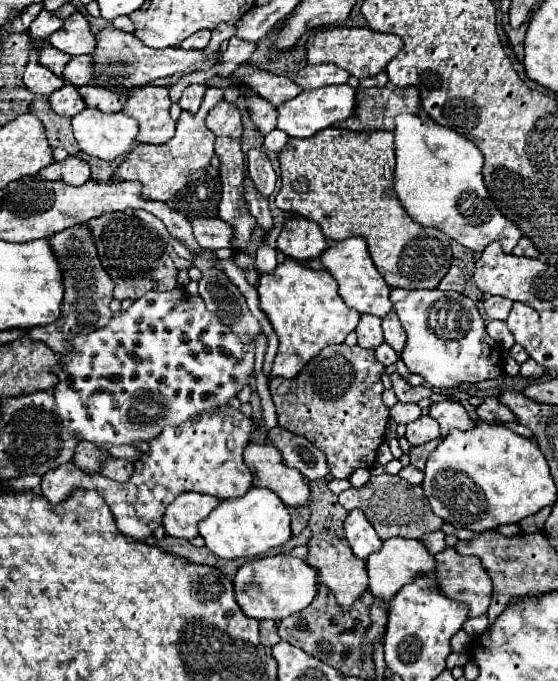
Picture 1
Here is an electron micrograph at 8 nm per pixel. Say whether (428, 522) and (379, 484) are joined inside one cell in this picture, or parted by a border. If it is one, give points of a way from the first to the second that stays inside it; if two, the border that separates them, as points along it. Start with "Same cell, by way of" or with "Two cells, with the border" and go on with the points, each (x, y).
Same cell, by way of (400, 506)

